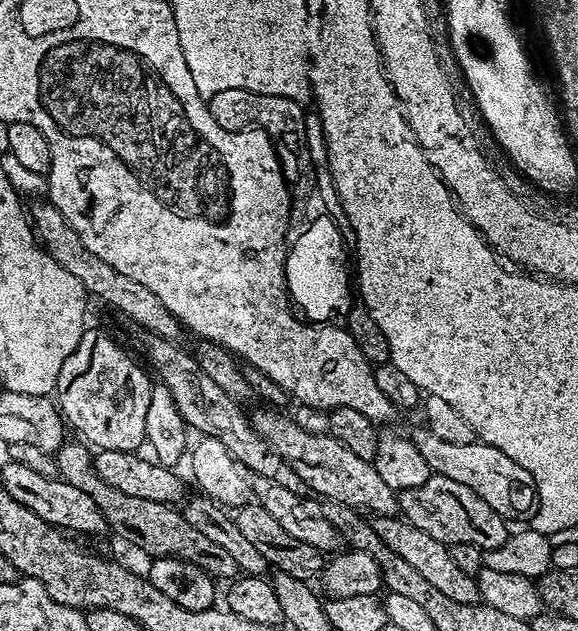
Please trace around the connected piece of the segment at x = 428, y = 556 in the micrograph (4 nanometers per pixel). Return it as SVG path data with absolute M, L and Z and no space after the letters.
M399 516L376 517L373 525L377 536L381 536L381 540L385 540L385 544L389 544L389 548L393 548L393 552L397 552L401 560L406 560L412 568L417 568L417 572L421 572L421 576L425 576L425 580L429 580L433 588L440 590L444 596L449 596L449 600L457 600L457 604L470 606L480 601L476 575L464 572L454 562L450 546L446 546L441 540L433 540L429 532L421 532L421 528Z

